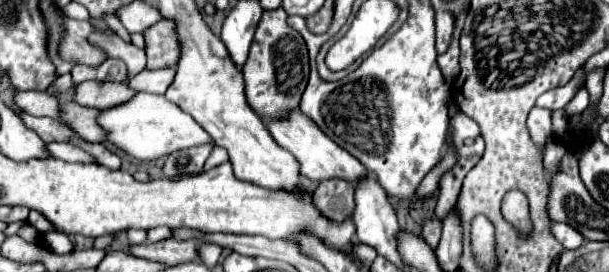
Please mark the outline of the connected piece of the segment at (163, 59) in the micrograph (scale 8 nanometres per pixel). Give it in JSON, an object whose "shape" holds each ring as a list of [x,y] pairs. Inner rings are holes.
{"shape":[[[163,19],[145,31],[147,39],[147,69],[175,67],[181,57],[177,25],[175,21]]]}

